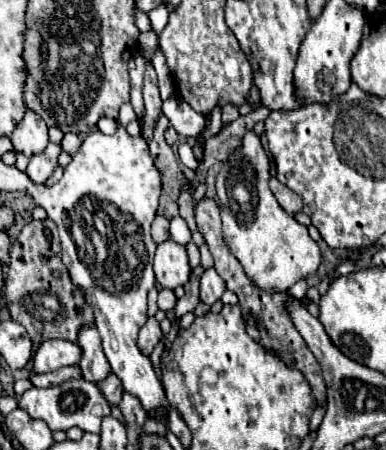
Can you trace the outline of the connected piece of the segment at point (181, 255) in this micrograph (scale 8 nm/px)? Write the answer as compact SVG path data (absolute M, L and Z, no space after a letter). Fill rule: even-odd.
M167 240L157 246L155 252L155 278L163 288L177 288L189 280L189 260L185 246Z

